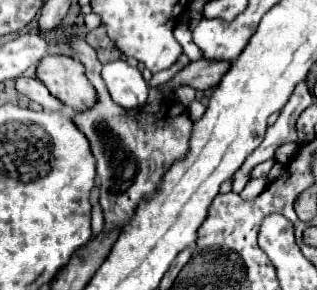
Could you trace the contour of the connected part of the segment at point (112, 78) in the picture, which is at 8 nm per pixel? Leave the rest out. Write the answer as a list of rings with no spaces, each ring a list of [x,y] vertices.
[[[112,61],[102,67],[102,79],[110,97],[116,105],[124,109],[136,109],[148,99],[148,83],[136,67],[130,67],[126,61]]]

